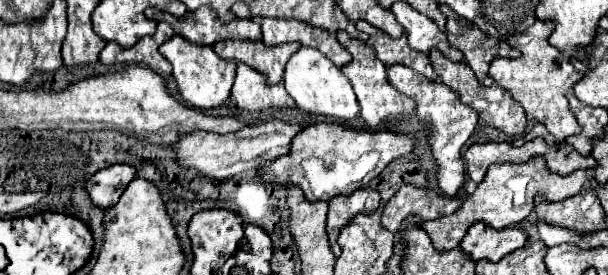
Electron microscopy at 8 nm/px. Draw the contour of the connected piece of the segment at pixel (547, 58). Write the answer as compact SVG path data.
M536 23L528 27L528 31L520 35L512 35L508 43L512 47L518 47L522 51L522 57L518 59L494 59L490 65L490 77L494 83L510 91L512 99L518 101L526 115L532 115L534 121L546 125L546 129L553 134L557 144L565 142L570 136L577 134L578 121L568 109L566 101L566 91L580 81L580 73L568 63L568 57L564 57L556 47L548 43L548 31L552 31L552 23Z

